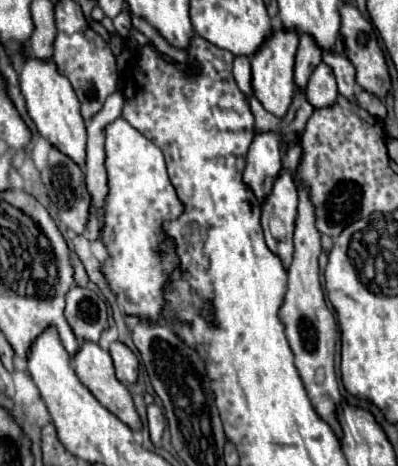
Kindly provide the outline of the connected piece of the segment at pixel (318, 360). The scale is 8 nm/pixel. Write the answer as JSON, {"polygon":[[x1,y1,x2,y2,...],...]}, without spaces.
{"polygon":[[297,186,299,194,299,206,297,206,297,220,295,220,295,234,293,234,293,262,287,270,287,292,285,300,281,304,279,316,285,324,287,340,291,344,291,350,295,354,295,366,299,370,299,376,307,388,307,394,319,412,323,420,327,420,335,434,341,438,341,428,337,426,335,410,337,404,341,402,337,378,335,378,335,368,333,368,333,356,335,356,335,318,329,312,323,296,323,288,319,282,319,266,317,258,321,254,321,234,315,228,315,210,313,202,309,202,309,190,301,190]]}

